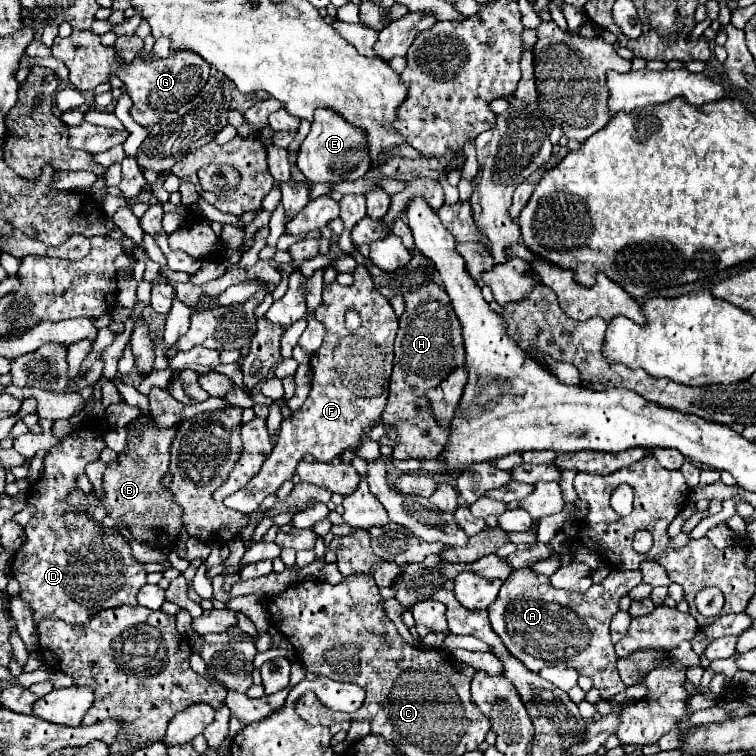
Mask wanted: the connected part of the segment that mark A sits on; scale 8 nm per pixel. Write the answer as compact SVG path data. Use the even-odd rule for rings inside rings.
M523 567L513 571L503 583L499 597L489 607L489 621L509 653L523 661L527 669L541 671L543 667L555 665L573 667L579 675L593 679L593 687L599 689L601 699L609 699L625 691L615 665L617 655L609 635L609 623L619 611L621 597L639 583L641 571L611 569L605 581L591 585L589 591L563 591L555 589L549 577Z

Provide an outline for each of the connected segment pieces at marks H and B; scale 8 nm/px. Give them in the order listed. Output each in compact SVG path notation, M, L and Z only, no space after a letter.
M429 281L417 293L407 293L405 313L399 317L399 331L395 337L395 365L389 383L389 399L381 421L397 431L397 445L393 447L395 459L435 457L447 443L449 429L435 423L427 391L437 387L455 367L465 365L465 345L459 319L449 303L443 287Z
M141 413L135 423L129 423L125 429L127 447L119 453L117 461L107 463L103 473L105 495L99 497L93 493L93 499L109 511L109 517L123 521L137 543L159 551L171 551L183 531L183 511L177 503L173 503L169 489L163 487L163 477L169 467L169 449L179 425L157 427L151 415Z

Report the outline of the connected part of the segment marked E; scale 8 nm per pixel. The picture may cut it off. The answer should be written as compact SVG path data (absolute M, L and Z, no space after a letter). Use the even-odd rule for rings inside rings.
M317 109L311 123L311 133L305 137L299 149L297 165L305 179L311 183L337 183L337 181L355 181L371 169L371 159L367 151L367 141L361 129L347 123L331 109Z

